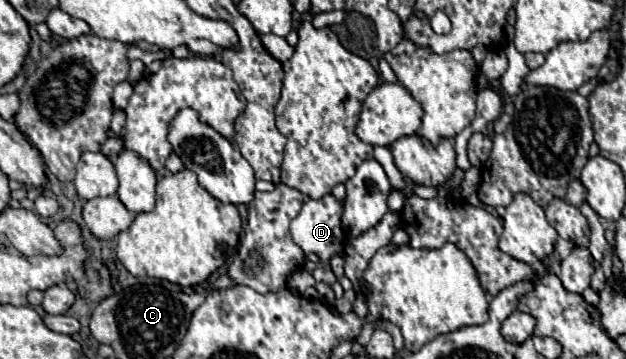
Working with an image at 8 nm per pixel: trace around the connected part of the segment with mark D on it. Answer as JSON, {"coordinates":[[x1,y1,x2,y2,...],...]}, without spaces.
{"coordinates":[[324,195,322,199,306,199,296,219,290,223,290,235,304,249,306,255,316,253,320,261,330,261,334,255,342,255,346,245,347,231,340,221,342,217,342,203,334,195]]}

